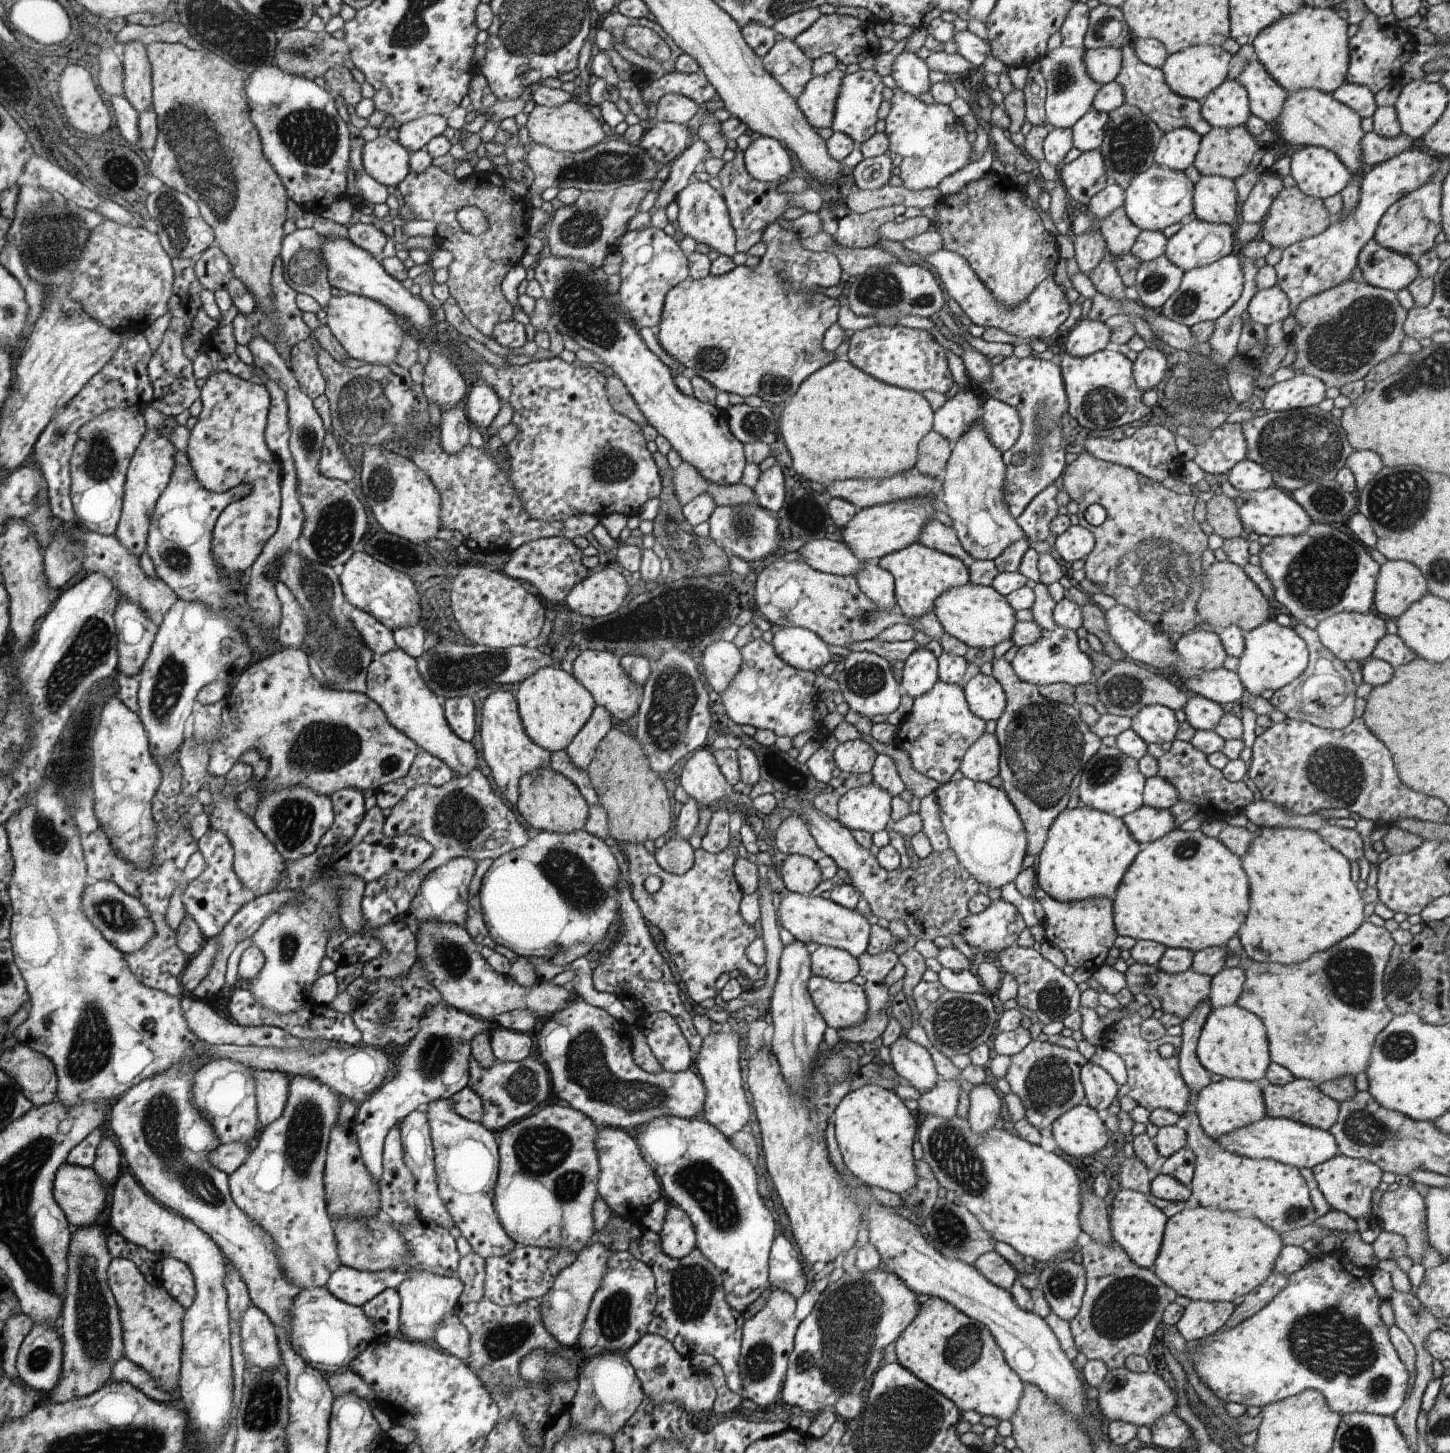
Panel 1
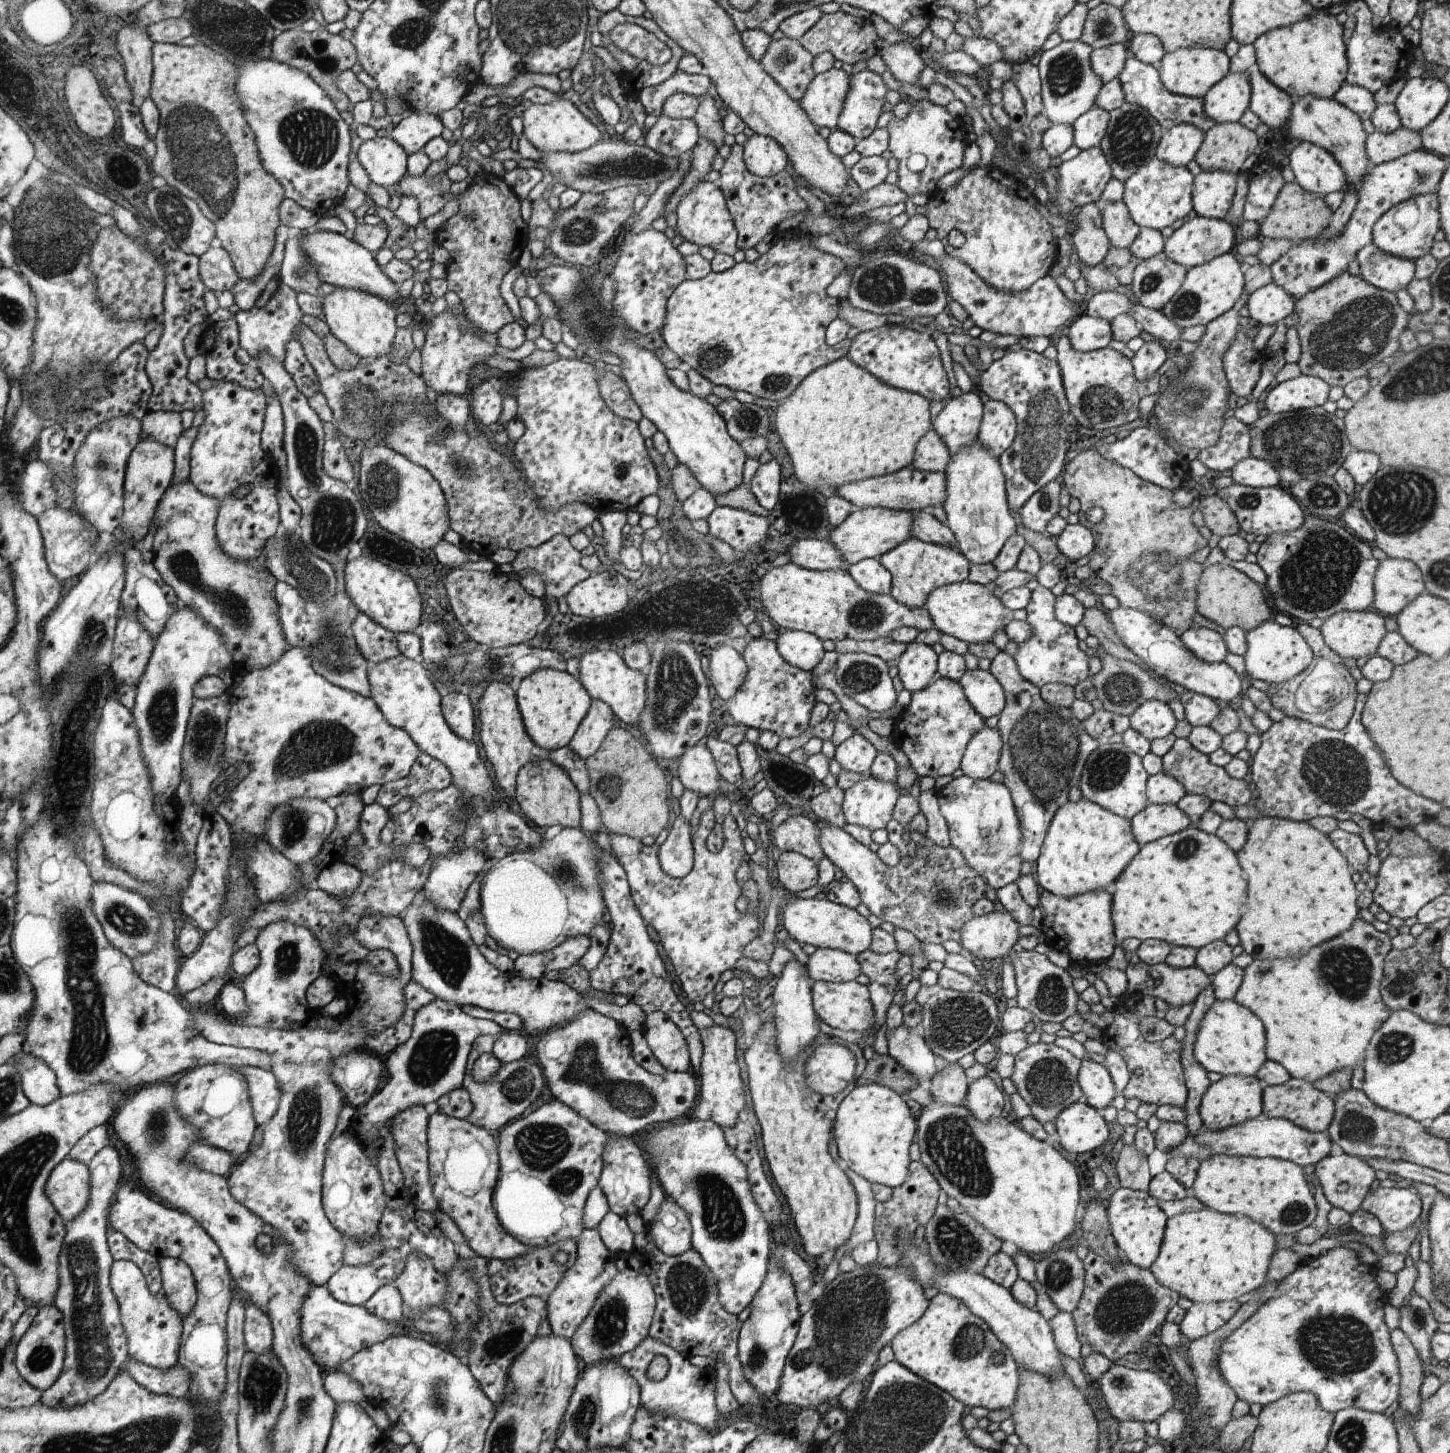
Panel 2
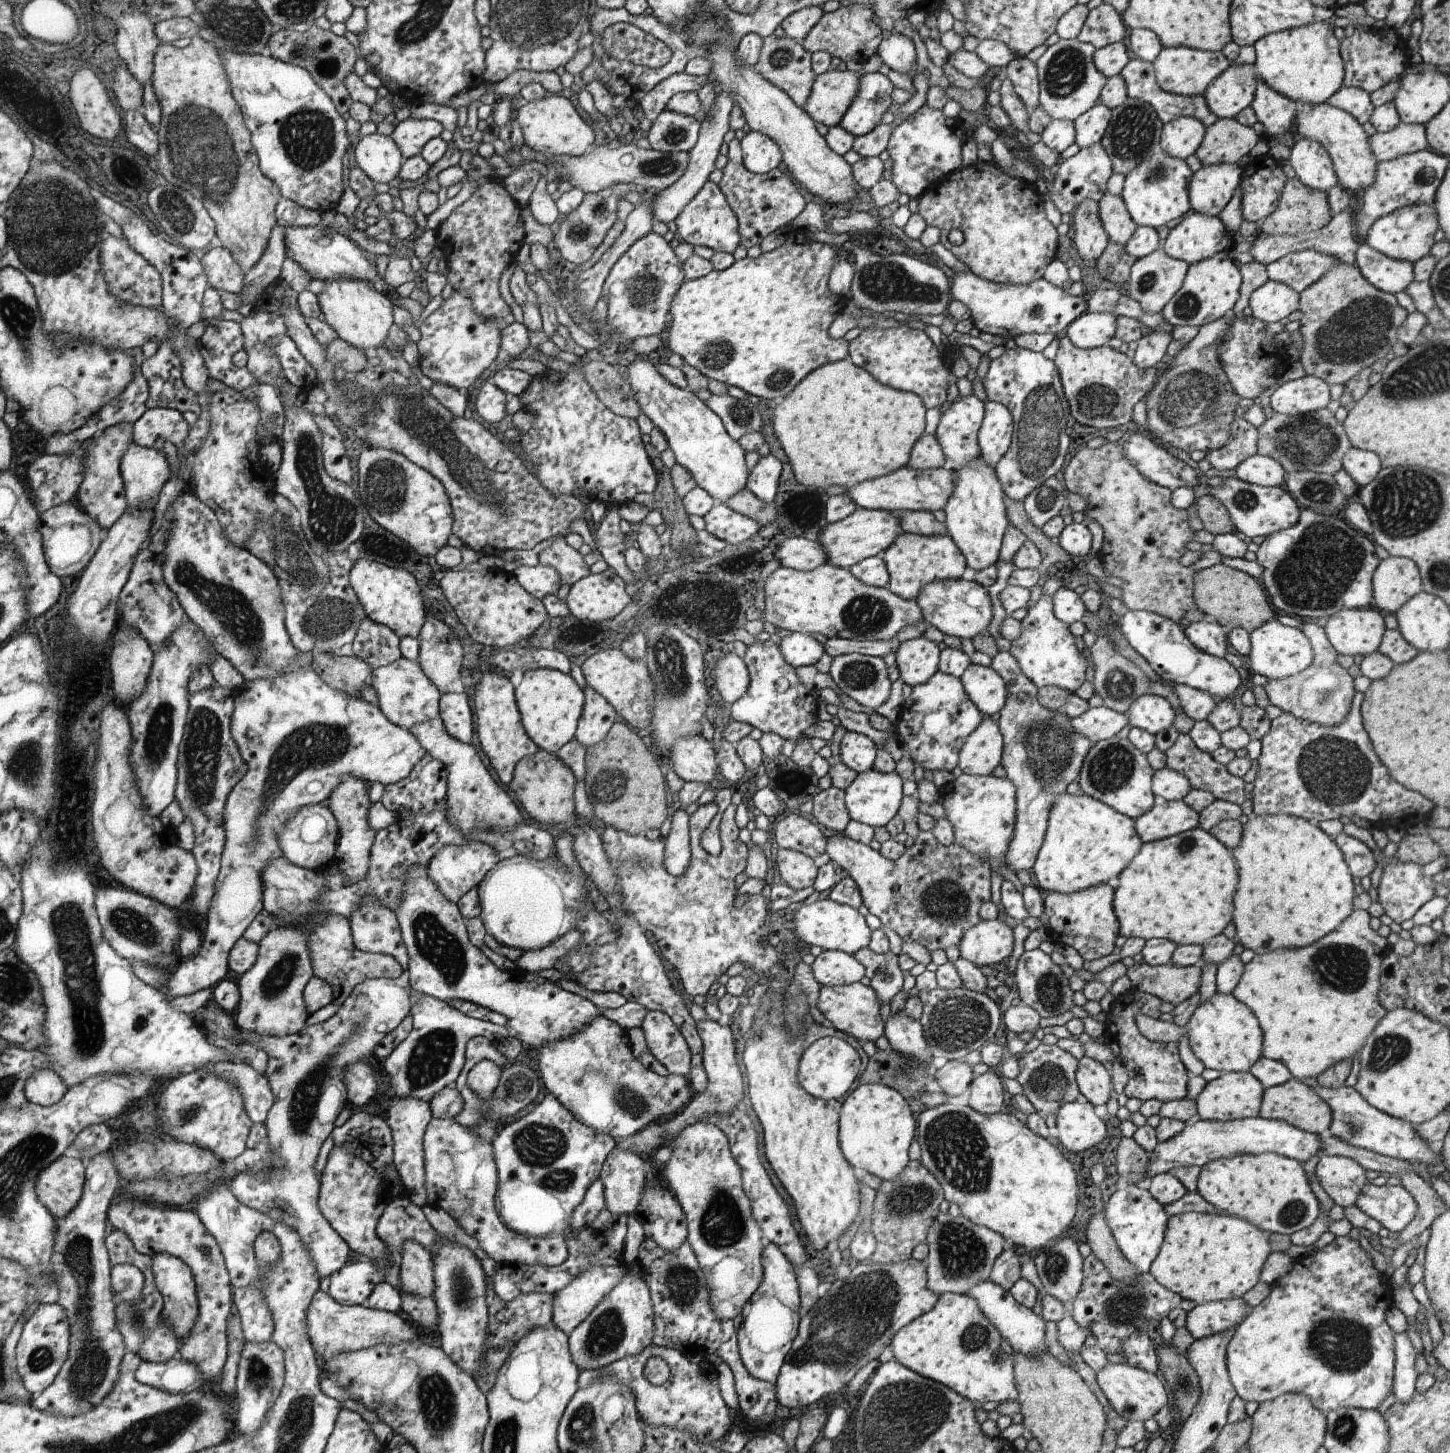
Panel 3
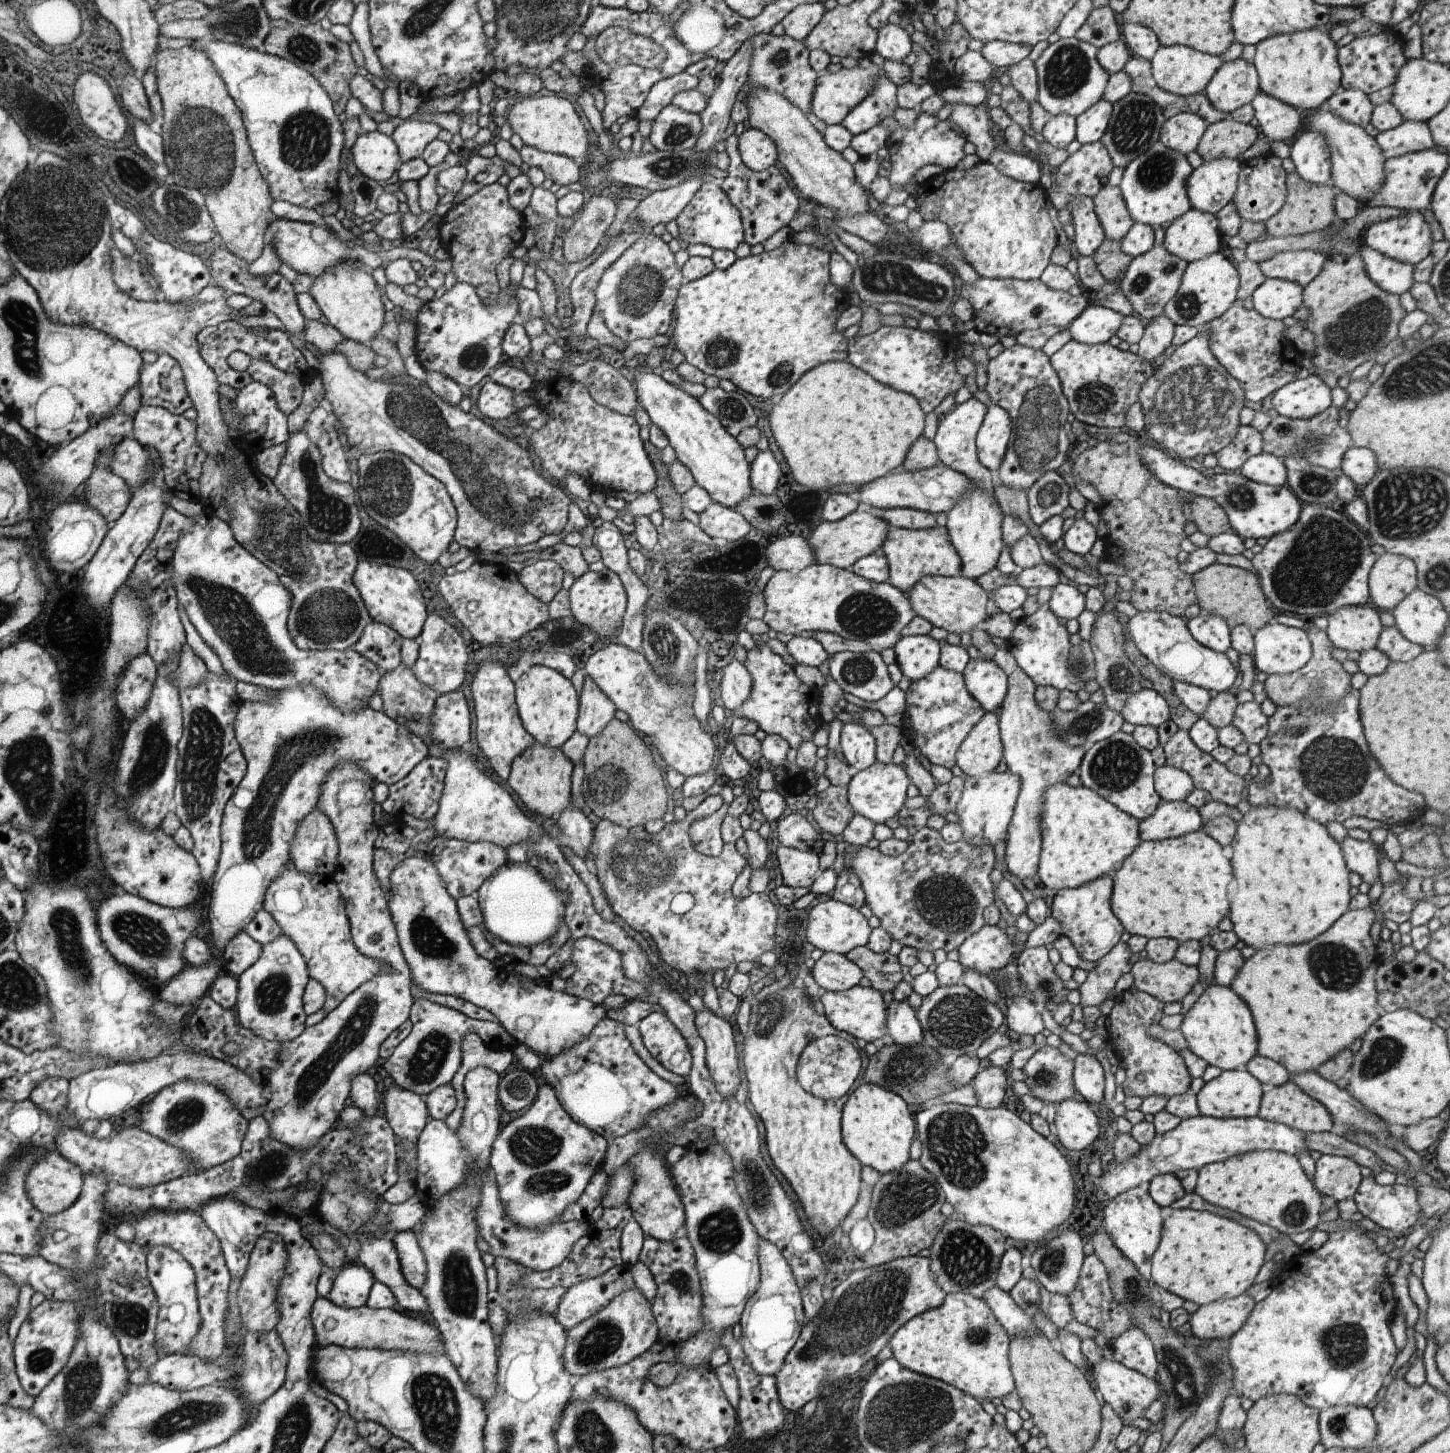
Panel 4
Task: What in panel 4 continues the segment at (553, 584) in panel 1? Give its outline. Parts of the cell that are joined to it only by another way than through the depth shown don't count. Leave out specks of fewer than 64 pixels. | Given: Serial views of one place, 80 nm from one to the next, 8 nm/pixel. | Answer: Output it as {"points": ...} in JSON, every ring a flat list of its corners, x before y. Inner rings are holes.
{"points":[[563,541,554,544,552,548,543,550,540,558,555,561,564,570,564,573,572,574,575,580,589,571,588,562,584,560,581,548,567,546]]}

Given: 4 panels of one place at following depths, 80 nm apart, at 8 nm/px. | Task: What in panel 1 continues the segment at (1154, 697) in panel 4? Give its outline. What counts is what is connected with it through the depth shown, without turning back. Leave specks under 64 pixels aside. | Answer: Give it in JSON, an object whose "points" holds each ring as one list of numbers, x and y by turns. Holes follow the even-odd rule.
{"points":[[1160,704,1142,708,1131,720,1131,729,1147,744,1173,742,1179,728,1175,712]]}

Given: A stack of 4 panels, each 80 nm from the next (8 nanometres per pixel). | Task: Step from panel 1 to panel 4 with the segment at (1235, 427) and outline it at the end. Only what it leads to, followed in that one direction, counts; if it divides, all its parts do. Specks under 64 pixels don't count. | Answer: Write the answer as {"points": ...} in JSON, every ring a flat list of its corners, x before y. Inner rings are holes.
{"points":[[1241,425,1228,446,1214,455,1217,458,1218,466,1225,471,1234,471,1241,468,1248,458,1261,454,1262,448,1262,433,1251,425]]}

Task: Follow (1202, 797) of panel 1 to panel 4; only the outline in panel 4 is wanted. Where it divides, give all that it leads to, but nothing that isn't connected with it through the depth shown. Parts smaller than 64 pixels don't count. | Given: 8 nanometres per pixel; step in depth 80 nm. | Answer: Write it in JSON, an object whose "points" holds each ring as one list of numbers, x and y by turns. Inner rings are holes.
{"points":[[1178,729,1170,739,1163,744,1167,763,1176,768,1186,771,1192,778,1196,789,1202,789,1211,794,1211,797,1218,802,1229,806,1236,806,1242,798,1244,790,1244,777,1235,775,1230,769,1221,762,1218,762,1211,753,1204,752,1196,746,1196,743,1190,738,1189,732,1184,729]]}

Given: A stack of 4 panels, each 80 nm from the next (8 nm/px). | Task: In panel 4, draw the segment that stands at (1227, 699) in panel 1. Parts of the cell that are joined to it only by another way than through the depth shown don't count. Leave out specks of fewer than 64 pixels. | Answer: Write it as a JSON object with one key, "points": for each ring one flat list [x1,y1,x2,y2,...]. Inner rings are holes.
{"points":[[1163,611,1139,612,1130,617,1126,635,1142,651,1142,654,1172,681,1184,681,1214,693,1234,690,1233,684,1238,676,1232,662,1225,653,1219,653,1207,646,1202,646,1188,630,1187,621,1183,616]]}

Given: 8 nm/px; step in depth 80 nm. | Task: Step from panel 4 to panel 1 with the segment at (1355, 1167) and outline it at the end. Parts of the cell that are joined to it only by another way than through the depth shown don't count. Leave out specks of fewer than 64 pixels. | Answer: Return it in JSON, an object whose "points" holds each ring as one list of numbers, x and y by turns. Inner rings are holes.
{"points":[[1335,1156,1327,1162,1318,1164,1313,1170,1316,1187,1326,1203,1333,1209,1344,1212,1355,1220,1370,1218,1372,1212,1372,1193,1380,1185,1382,1172,1378,1166,1365,1159]]}

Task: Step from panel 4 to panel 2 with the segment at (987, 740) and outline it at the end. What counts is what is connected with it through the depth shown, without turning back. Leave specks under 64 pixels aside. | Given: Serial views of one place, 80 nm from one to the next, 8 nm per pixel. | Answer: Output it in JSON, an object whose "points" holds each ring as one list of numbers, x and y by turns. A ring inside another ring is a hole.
{"points":[[985,726,974,738,970,738,961,760,964,775,976,780,989,779,999,770,1002,738,997,728]]}

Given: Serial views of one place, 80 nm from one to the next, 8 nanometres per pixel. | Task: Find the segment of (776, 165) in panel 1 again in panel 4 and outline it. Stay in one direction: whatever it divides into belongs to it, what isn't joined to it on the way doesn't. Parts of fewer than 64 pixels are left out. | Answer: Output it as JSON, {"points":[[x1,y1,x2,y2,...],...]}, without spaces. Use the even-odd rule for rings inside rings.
{"points":[[748,128,739,137,739,150,742,163,752,171,768,170,778,160,777,144,756,128]]}

